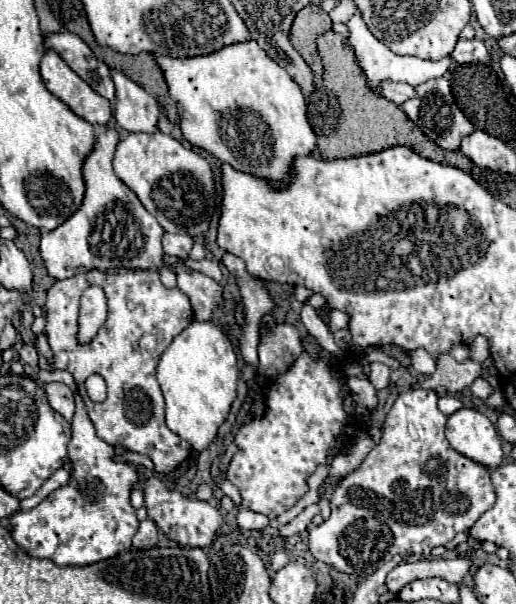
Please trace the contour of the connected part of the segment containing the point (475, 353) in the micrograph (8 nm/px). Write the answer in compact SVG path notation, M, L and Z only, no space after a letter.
M476 336L476 340L472 340L472 344L468 344L468 350L470 350L470 358L476 362L482 362L490 356L486 336Z

